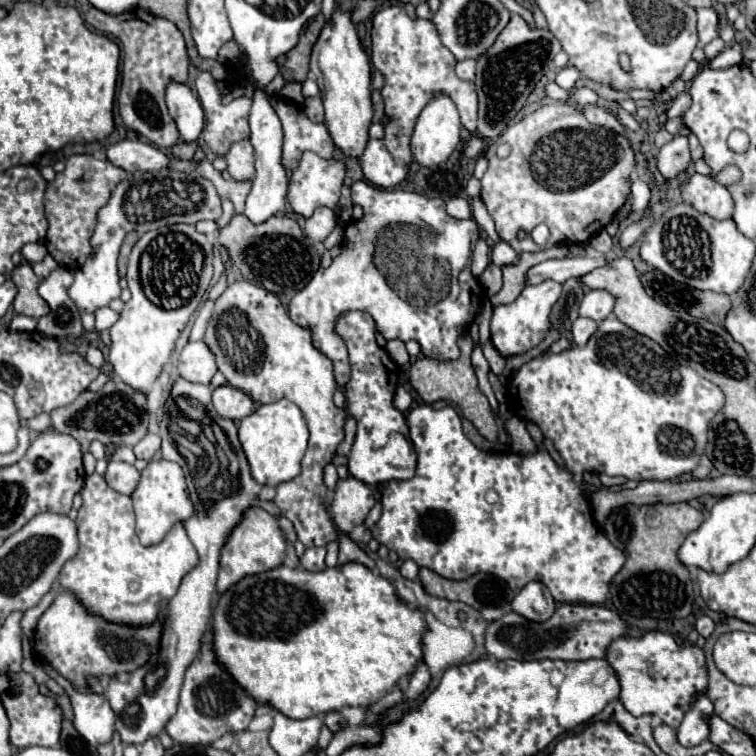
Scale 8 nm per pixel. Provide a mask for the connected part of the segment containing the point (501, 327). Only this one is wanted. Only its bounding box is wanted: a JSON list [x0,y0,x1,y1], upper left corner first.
[490,280,562,356]

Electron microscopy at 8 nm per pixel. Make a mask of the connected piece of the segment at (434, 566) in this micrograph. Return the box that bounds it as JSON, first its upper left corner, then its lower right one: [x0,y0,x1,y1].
[372,406,626,604]

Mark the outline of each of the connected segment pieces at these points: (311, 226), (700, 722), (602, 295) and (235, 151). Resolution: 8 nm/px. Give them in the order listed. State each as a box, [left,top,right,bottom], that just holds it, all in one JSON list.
[[304,206,338,242],[678,696,714,746],[580,290,614,324],[226,140,254,182]]

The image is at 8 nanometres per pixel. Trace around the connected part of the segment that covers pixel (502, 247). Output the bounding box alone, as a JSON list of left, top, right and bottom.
[491,242,520,266]

